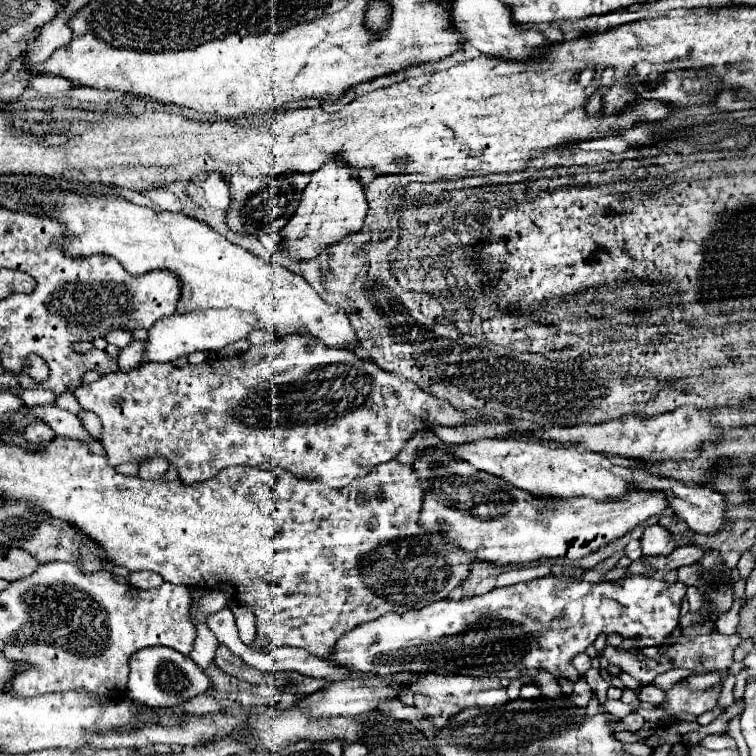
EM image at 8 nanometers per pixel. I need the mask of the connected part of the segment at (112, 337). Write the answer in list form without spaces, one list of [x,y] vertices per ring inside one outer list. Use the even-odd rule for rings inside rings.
[[[118,328],[118,330],[108,332],[104,338],[106,338],[110,344],[116,344],[118,348],[124,348],[124,346],[128,346],[128,342],[132,342],[132,332]]]

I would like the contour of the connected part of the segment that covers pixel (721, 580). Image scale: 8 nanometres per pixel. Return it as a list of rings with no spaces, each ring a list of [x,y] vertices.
[[[706,550],[698,562],[690,566],[680,566],[678,580],[686,586],[696,586],[702,594],[722,592],[734,586],[732,570],[722,560],[720,550]]]

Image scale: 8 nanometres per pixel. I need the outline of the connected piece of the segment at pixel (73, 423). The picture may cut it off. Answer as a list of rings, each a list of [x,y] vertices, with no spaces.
[[[36,406],[36,408],[30,408],[30,414],[34,418],[44,420],[56,432],[56,436],[74,438],[80,442],[92,442],[94,440],[88,434],[88,430],[84,428],[84,424],[80,422],[80,418],[76,414],[70,414],[68,410],[62,410],[58,406]]]

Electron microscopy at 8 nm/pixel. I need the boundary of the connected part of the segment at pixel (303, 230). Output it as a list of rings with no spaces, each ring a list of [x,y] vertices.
[[[330,156],[320,170],[312,174],[312,182],[304,188],[304,198],[290,218],[290,222],[282,228],[284,250],[294,258],[314,258],[328,244],[342,240],[346,234],[362,228],[364,216],[368,212],[368,200],[364,196],[364,186],[356,176],[352,176],[352,166],[348,166],[342,158]]]

